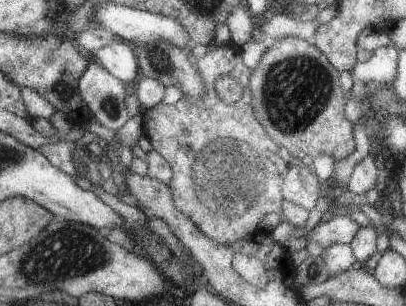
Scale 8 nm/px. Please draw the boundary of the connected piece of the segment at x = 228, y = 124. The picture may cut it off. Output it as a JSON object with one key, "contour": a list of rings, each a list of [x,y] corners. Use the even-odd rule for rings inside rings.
{"contour":[[[232,41],[222,46],[216,46],[213,51],[200,57],[198,73],[202,76],[204,91],[199,98],[182,96],[174,104],[156,104],[144,111],[143,127],[144,135],[148,137],[154,150],[156,150],[168,163],[173,171],[169,181],[174,204],[209,238],[230,244],[246,239],[246,235],[254,233],[258,221],[264,213],[281,214],[282,183],[288,171],[286,161],[278,155],[278,145],[270,139],[271,134],[263,128],[263,125],[252,113],[252,94],[249,88],[251,71],[243,61],[243,53],[240,47]],[[222,75],[231,75],[243,84],[243,95],[240,101],[232,105],[226,105],[220,101],[216,94],[214,81]]]}

